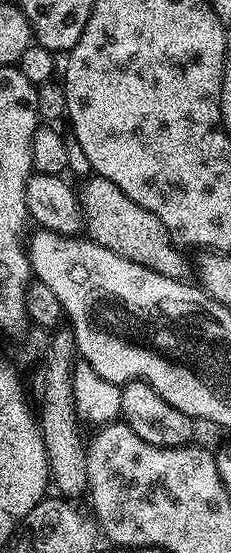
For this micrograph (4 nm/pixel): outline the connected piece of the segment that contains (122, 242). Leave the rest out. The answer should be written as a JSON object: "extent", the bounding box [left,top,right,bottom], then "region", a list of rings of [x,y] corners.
{"extent":[84,175,190,281],"region":[[[94,175],[89,178],[86,186],[88,187],[86,193],[84,192],[84,217],[88,222],[89,240],[165,277],[177,281],[189,278],[190,265],[182,254],[185,252],[175,244],[170,231],[164,227],[164,223],[160,223],[160,219],[156,219],[156,215],[144,211],[140,203],[132,203],[132,199],[128,199],[128,195],[124,195],[124,191],[120,191],[120,187],[116,187],[116,183],[108,179]]]}

